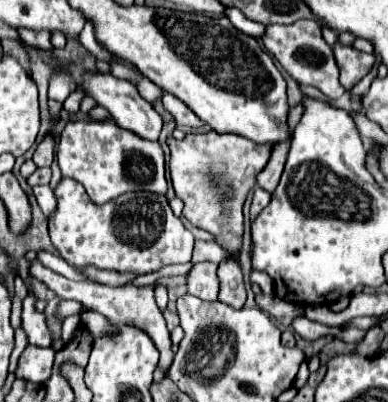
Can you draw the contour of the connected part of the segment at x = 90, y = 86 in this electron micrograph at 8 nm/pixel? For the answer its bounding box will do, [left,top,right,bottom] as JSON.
[83,73,163,141]

